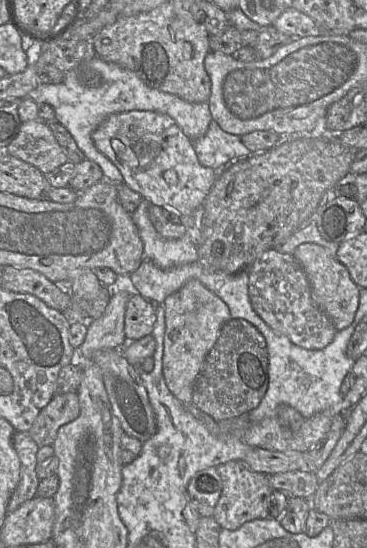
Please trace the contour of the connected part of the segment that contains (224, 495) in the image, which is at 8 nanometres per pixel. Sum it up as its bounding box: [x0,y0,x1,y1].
[213,460,274,530]

